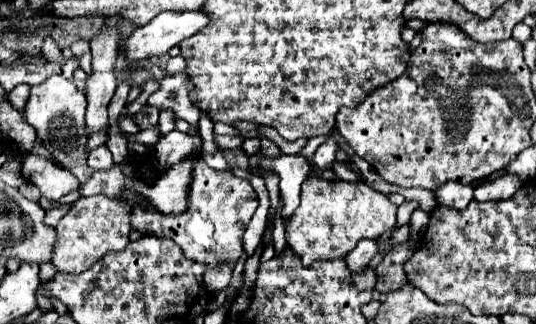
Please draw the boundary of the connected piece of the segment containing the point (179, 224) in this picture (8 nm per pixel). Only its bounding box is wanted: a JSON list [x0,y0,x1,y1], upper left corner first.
[131,160,257,268]

